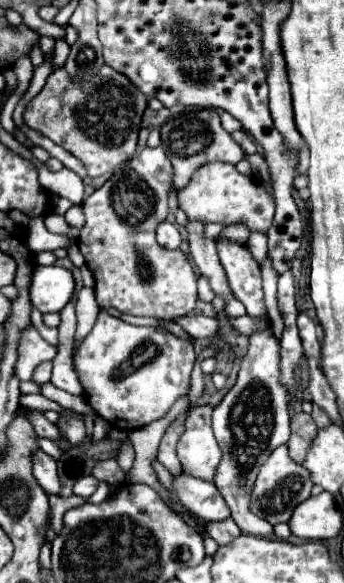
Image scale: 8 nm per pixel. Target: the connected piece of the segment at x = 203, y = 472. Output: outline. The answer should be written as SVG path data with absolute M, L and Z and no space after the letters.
M209 404L195 406L185 420L185 432L177 442L177 456L183 472L209 482L213 482L217 464L221 462L221 448L211 428L211 412L213 408Z

